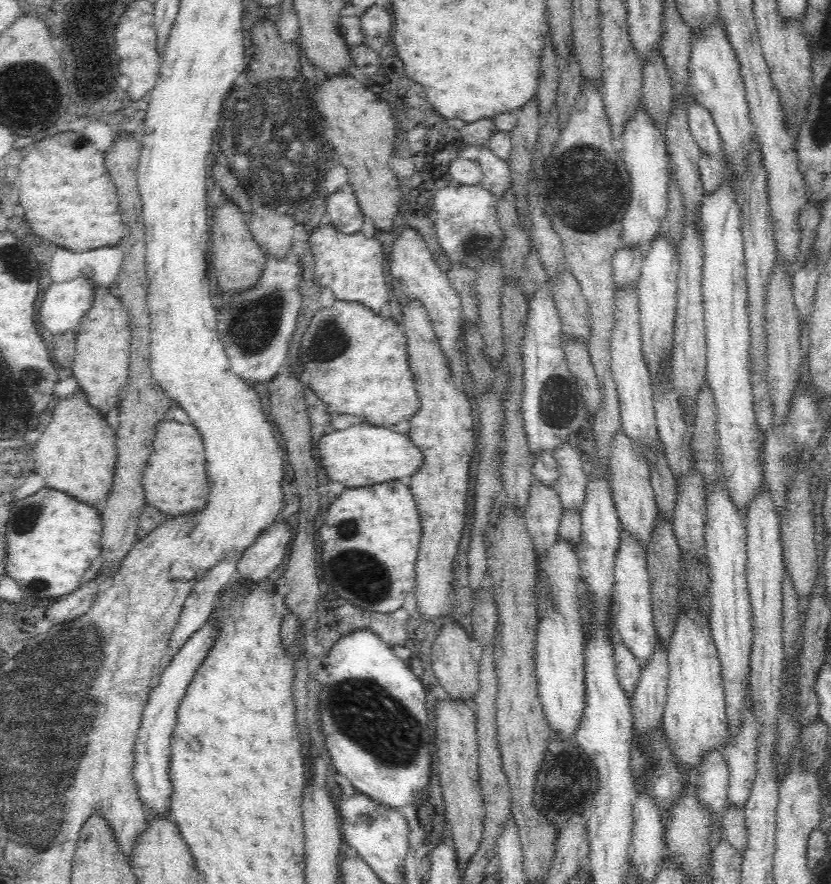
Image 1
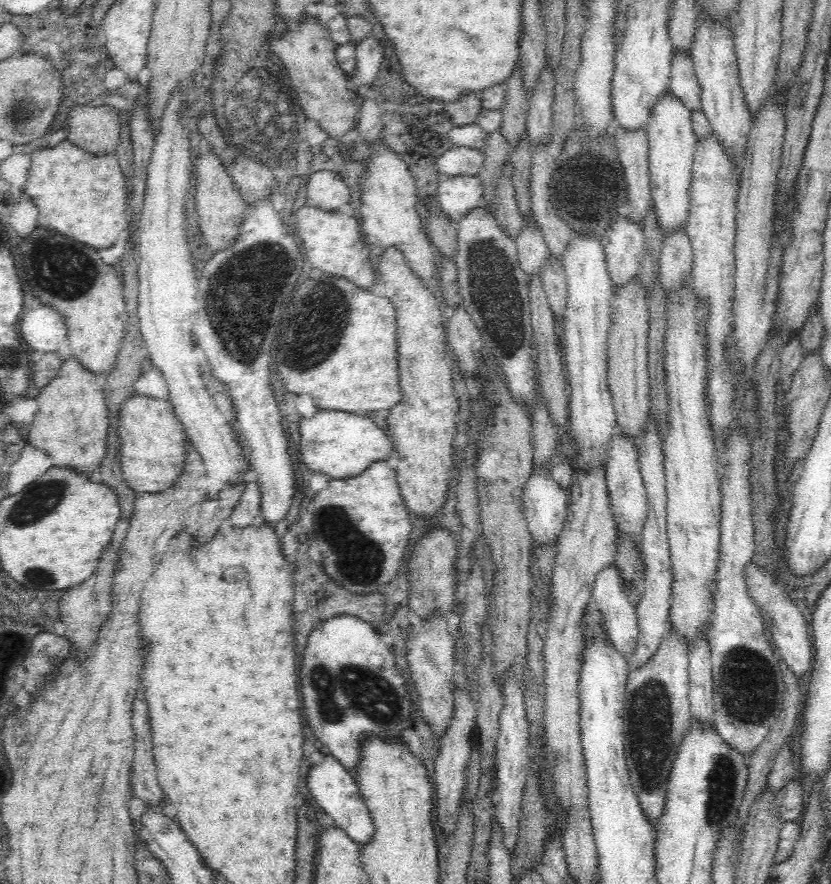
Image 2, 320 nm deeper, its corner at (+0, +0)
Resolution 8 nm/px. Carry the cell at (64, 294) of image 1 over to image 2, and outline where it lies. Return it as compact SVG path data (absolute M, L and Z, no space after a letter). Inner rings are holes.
M44 304L34 306L25 314L19 322L19 336L24 342L24 346L34 352L34 354L56 353L58 347L63 341L66 341L66 325L64 317L54 309Z

